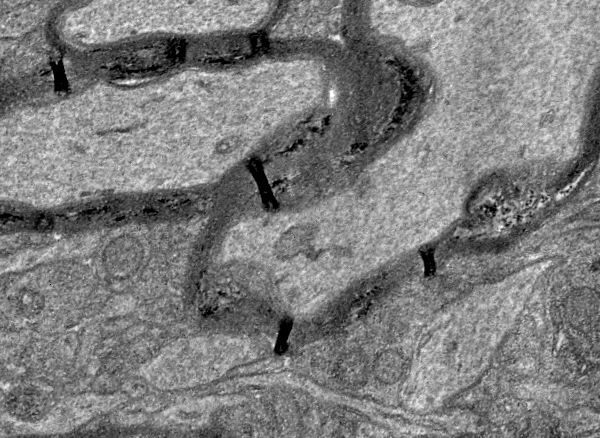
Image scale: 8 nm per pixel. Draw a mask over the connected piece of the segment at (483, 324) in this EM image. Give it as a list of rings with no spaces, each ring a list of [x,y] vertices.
[[[562,257],[545,258],[499,280],[476,284],[436,311],[415,339],[410,369],[399,390],[400,405],[417,414],[440,411],[454,396],[477,383],[492,365],[496,365],[496,351],[525,312],[526,301],[539,278],[561,262]]]

